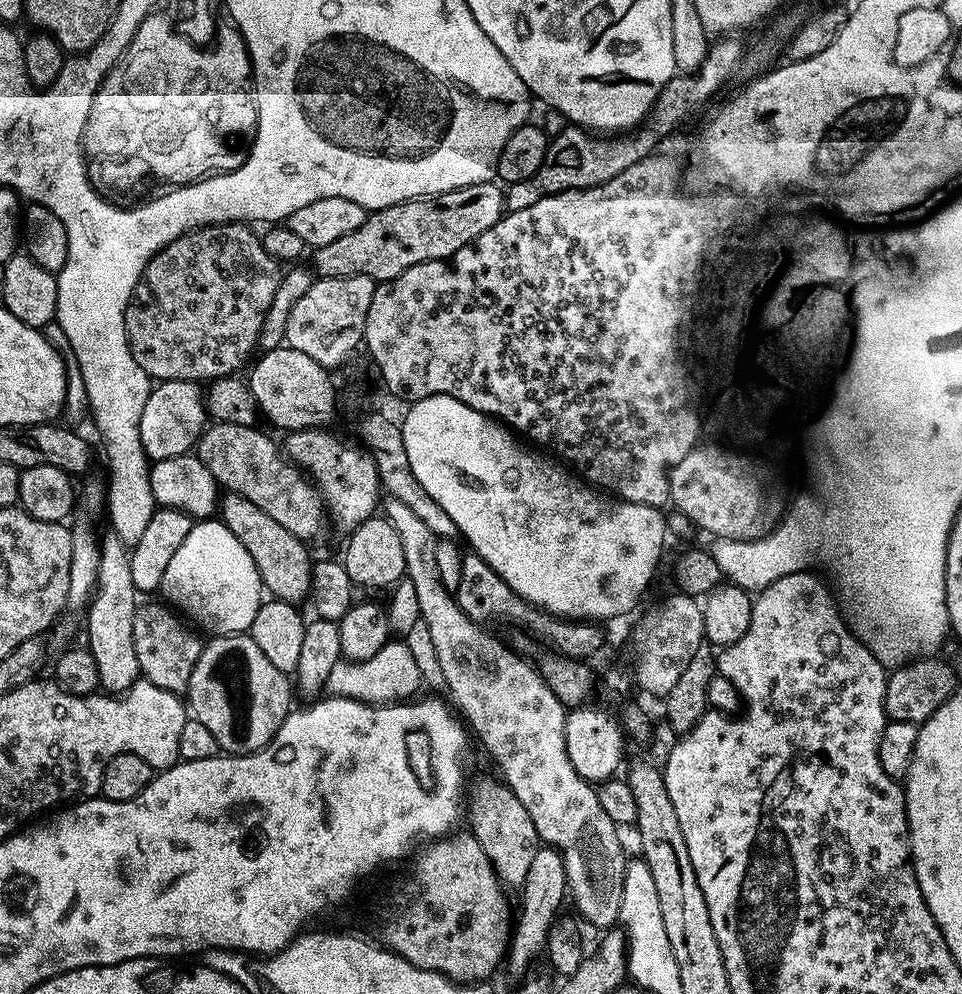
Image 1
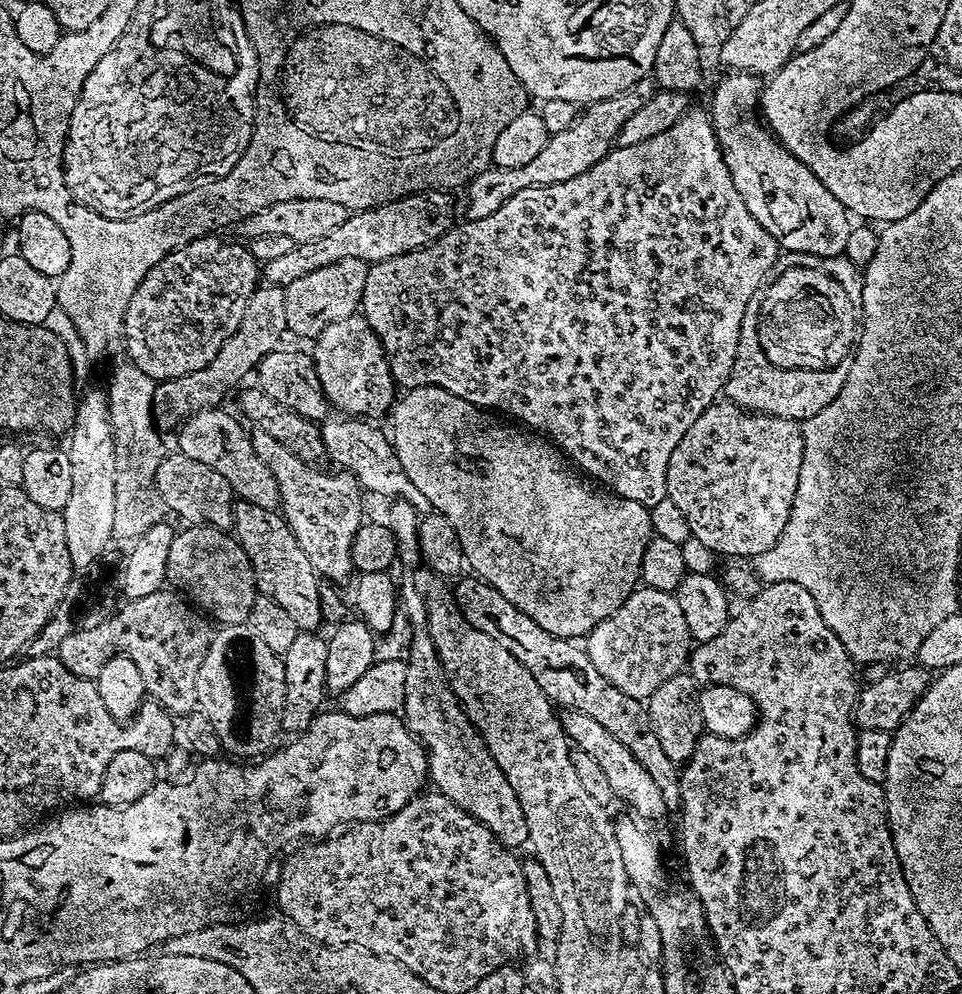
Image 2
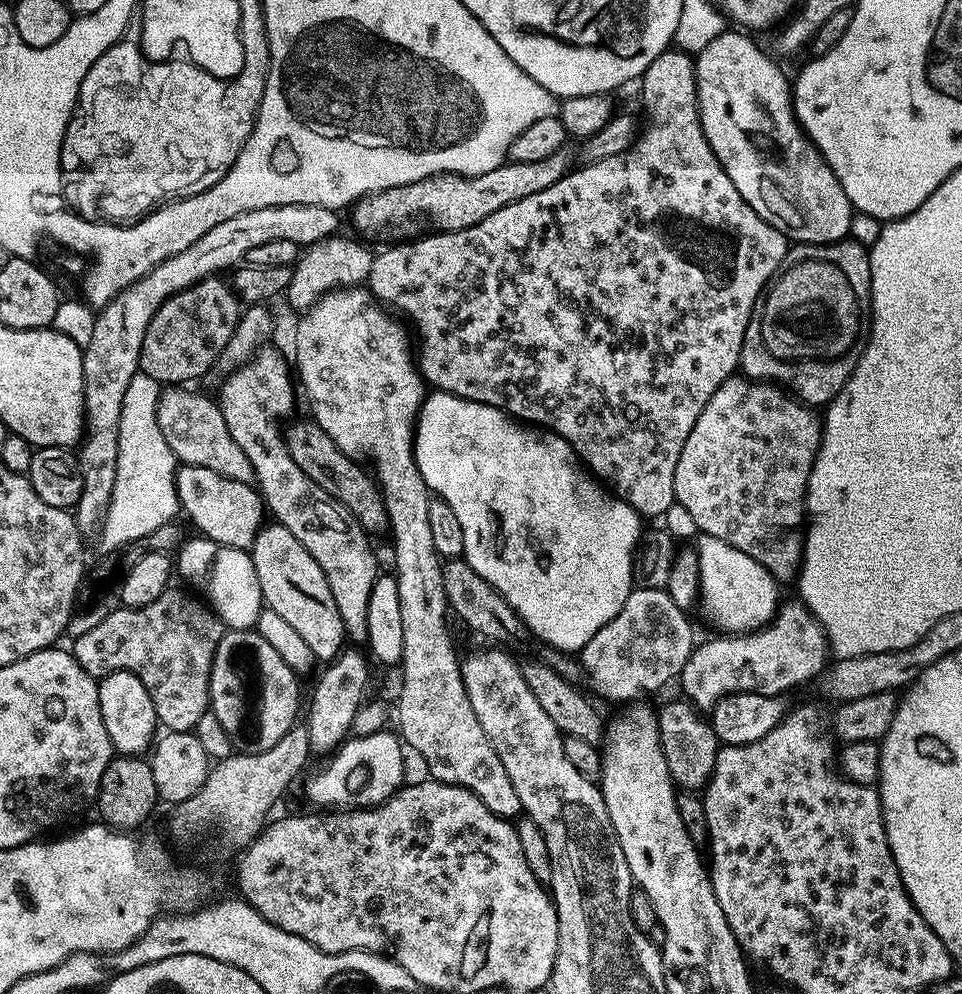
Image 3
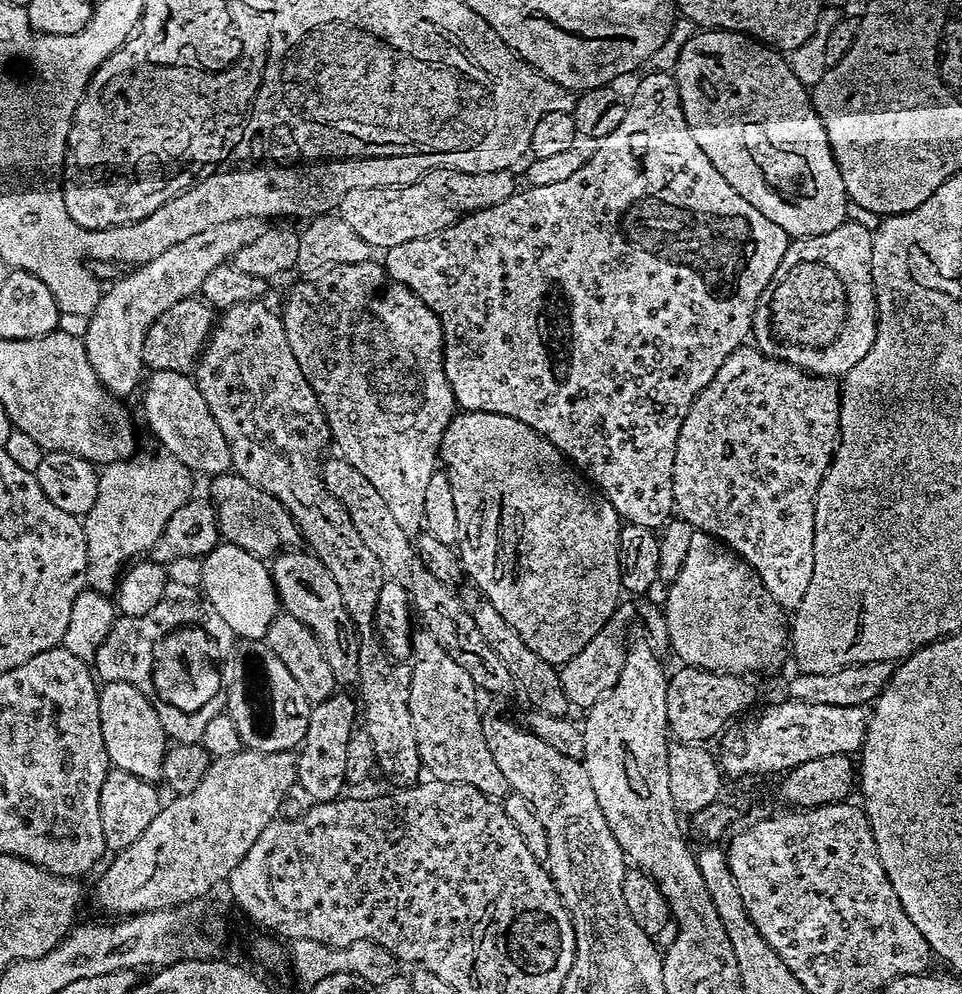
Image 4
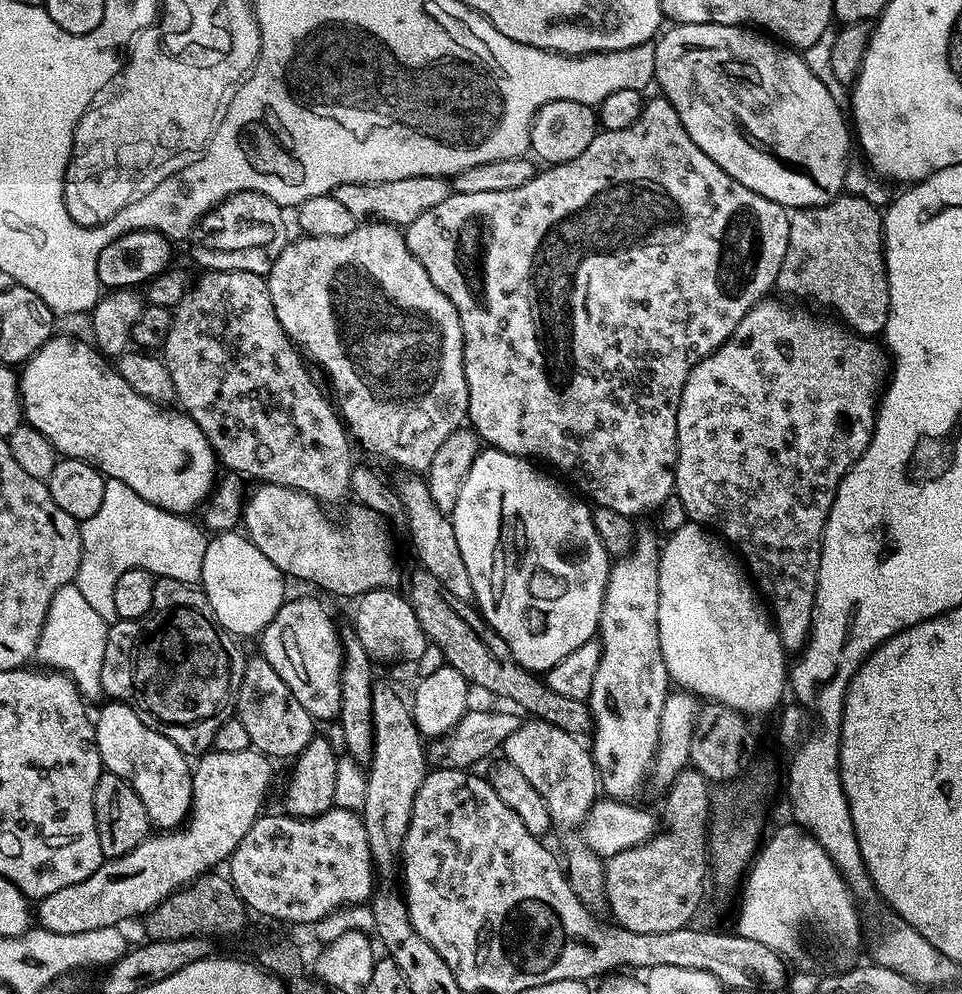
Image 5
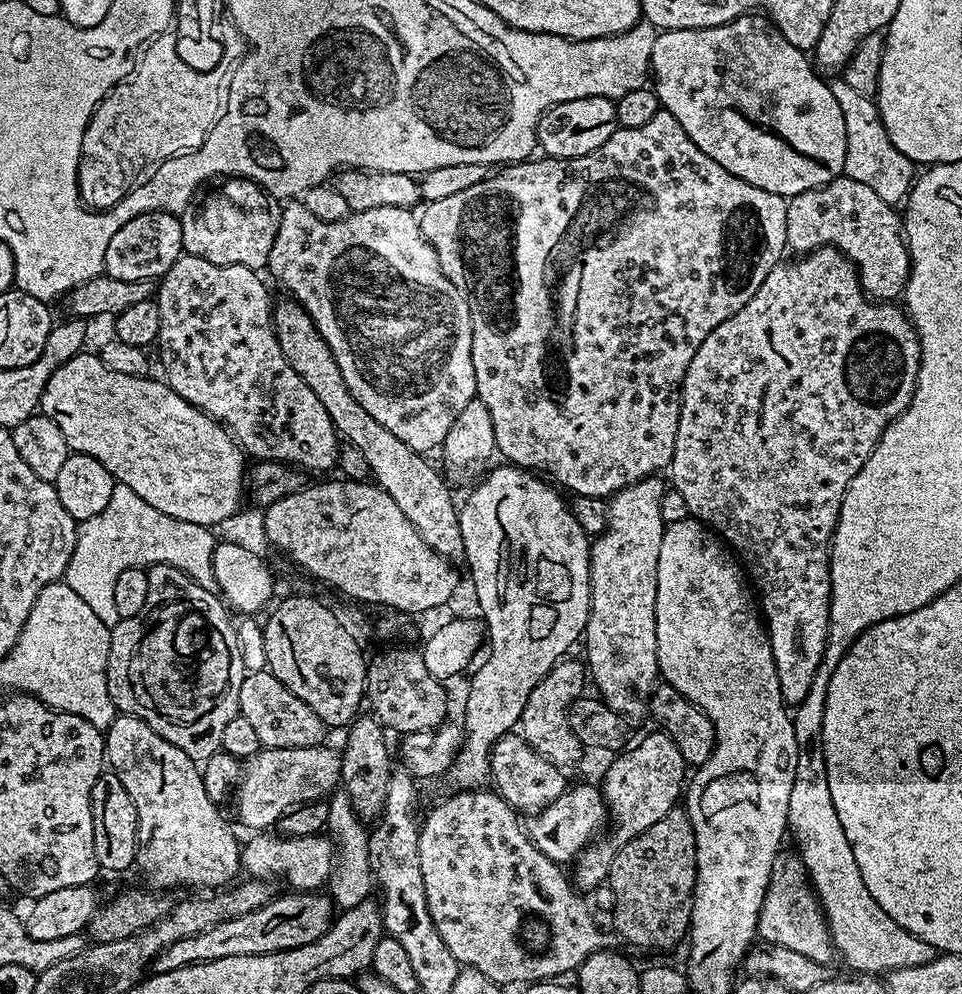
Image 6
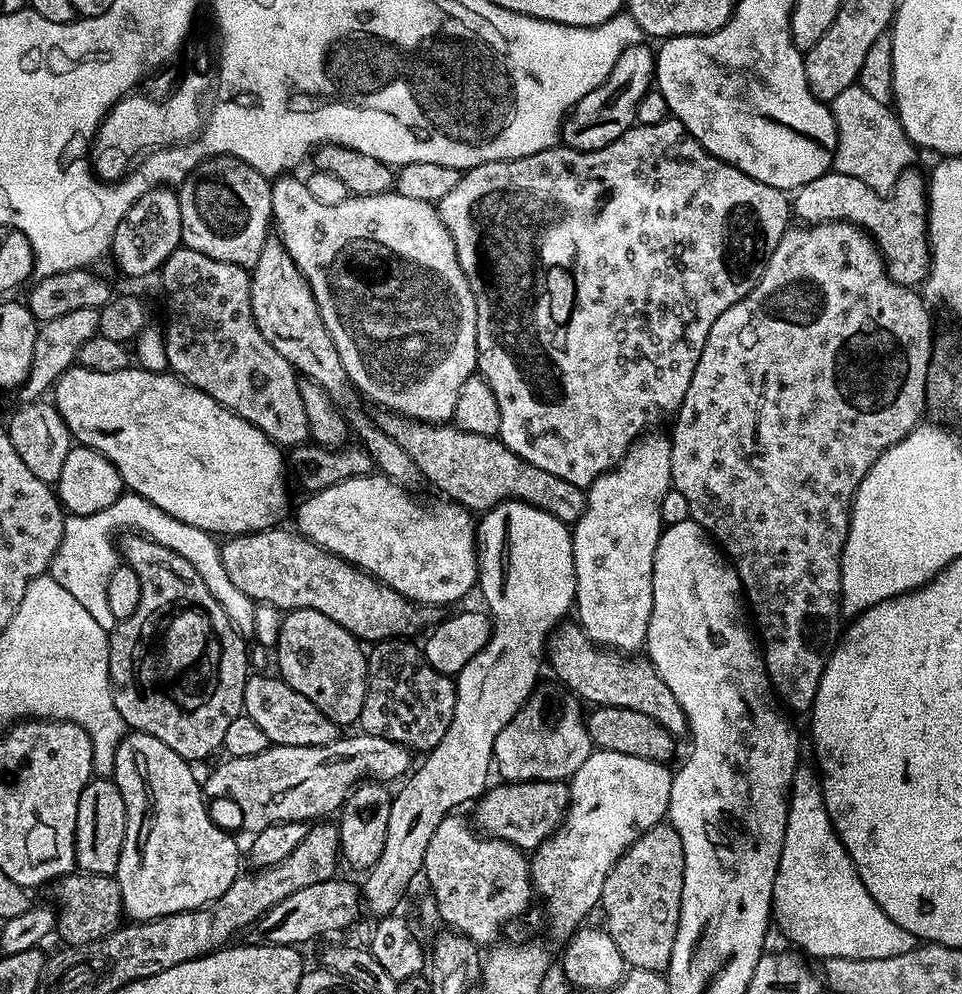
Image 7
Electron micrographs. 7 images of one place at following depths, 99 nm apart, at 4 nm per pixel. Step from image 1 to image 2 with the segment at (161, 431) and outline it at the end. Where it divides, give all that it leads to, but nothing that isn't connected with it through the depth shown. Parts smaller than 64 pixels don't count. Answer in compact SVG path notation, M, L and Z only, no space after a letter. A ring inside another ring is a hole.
M265 285L257 287L242 316L235 335L224 343L209 367L196 370L182 378L161 380L154 390L152 416L161 430L179 429L189 417L203 409L219 407L224 398L252 371L259 367L262 358L275 351L282 336L287 333L285 287Z

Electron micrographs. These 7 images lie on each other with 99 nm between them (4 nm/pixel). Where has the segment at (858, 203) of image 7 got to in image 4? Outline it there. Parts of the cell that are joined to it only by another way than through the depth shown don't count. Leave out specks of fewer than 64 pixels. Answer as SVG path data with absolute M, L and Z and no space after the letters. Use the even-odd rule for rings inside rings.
M855 218L838 225L837 228L826 230L824 234L817 236L806 236L793 239L796 248L816 248L816 256L820 256L820 265L829 267L838 278L842 280L850 290L850 322L840 341L831 348L819 352L819 354L809 354L802 351L795 357L795 364L805 371L811 372L815 376L830 376L833 378L843 378L848 371L874 346L876 337L876 287L872 284L872 233L871 227L859 224Z

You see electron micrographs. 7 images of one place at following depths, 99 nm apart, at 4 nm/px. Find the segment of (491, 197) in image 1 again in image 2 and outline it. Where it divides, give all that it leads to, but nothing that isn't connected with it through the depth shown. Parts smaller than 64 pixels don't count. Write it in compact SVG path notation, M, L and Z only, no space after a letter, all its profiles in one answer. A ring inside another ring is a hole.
M447 191L409 192L406 196L397 196L375 208L353 211L348 220L342 222L338 230L326 234L326 238L296 244L294 250L289 250L283 258L274 258L274 262L263 265L263 283L286 286L290 282L298 282L298 278L306 278L306 274L314 274L314 270L322 270L322 266L342 262L344 258L358 258L371 266L386 258L425 248L442 238L457 223L456 204L444 192Z

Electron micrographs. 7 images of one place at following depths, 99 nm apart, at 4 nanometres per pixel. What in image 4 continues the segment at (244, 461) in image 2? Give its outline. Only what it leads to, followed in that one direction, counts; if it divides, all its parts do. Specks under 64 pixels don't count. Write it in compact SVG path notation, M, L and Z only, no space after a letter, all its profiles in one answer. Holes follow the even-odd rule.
M178 370L149 371L142 384L144 392L144 416L148 419L148 428L156 435L156 440L161 444L163 451L172 456L178 462L182 462L194 474L205 472L208 478L223 476L231 469L232 459L226 446L226 438L222 438L222 432L218 430L218 424L214 422L214 416L210 414L210 408L206 406L206 400L196 386L196 381L188 372Z

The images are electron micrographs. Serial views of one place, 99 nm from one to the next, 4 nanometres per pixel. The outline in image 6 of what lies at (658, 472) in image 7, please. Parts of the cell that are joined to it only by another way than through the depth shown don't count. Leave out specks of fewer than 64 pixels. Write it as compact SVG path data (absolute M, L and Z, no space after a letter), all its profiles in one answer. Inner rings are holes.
M659 475L647 476L644 480L634 482L617 492L615 496L608 500L608 525L602 535L595 537L591 541L590 547L590 614L588 615L588 625L584 627L582 645L588 651L588 660L586 659L586 668L590 673L591 679L596 679L595 691L599 699L610 706L619 716L633 718L632 716L645 715L646 705L651 701L652 691L656 688L661 679L660 663L656 655L658 654L658 638L656 637L656 595L658 594L658 550L662 550L662 534L666 527L662 518L662 494L666 491L666 484L660 481Z

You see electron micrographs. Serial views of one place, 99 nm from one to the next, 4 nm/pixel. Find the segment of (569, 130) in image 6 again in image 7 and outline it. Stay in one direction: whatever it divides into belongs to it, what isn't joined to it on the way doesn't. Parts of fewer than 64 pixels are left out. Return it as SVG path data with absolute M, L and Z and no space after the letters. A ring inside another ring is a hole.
M644 42L631 44L626 50L622 50L618 62L614 62L614 70L610 70L610 74L597 88L590 90L590 94L586 94L576 103L575 108L572 109L562 125L562 140L567 147L579 152L593 152L610 142L614 142L619 136L626 134L628 128L637 123L638 104L642 102L644 95L653 87L656 75L656 57L653 49L651 47L648 49L646 45L647 43Z

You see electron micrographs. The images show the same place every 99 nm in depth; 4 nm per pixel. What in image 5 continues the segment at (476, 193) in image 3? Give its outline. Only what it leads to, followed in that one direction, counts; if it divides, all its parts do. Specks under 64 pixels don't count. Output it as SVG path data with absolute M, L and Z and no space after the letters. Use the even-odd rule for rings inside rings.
M417 174L410 178L384 180L375 182L349 182L339 184L331 193L350 214L354 214L357 222L379 222L407 226L418 218L418 214L426 214L426 210L434 210L438 202L442 202L450 195L450 184L440 174Z

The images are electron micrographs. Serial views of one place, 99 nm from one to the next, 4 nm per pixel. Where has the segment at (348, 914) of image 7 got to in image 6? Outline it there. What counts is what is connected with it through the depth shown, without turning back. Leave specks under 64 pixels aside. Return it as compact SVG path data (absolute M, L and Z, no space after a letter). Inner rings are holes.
M319 891L287 893L289 896L277 895L258 910L250 914L242 914L218 926L210 926L210 930L202 930L202 934L194 934L190 938L182 938L182 942L174 942L174 946L166 946L162 954L152 961L153 973L182 970L186 966L214 962L218 958L234 958L235 956L265 956L282 950L294 950L298 946L306 946L310 942L318 942L322 934L332 929L334 911L326 897Z

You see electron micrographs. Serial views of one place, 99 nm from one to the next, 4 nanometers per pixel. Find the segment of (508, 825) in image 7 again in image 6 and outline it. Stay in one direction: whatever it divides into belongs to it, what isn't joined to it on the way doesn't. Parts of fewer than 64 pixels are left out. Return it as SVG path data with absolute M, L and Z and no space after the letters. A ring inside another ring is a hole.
M580 784L577 788L569 787L541 812L529 815L526 831L535 848L542 850L546 858L564 866L567 865L567 860L568 863L573 861L583 848L592 843L603 824L606 824L606 809L601 789L597 785L595 788L592 784Z

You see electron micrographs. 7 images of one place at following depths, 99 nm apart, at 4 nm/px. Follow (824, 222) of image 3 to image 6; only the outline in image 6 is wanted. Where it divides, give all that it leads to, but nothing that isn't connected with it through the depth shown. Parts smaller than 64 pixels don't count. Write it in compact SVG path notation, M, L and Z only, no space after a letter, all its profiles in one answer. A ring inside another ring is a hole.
M745 14L737 20L731 20L728 24L713 28L661 31L654 42L650 76L653 81L656 79L654 91L660 99L663 111L674 114L674 118L678 118L678 126L682 126L682 130L690 134L694 146L698 146L702 154L714 158L714 162L718 162L722 170L730 170L730 174L750 182L750 186L758 186L762 190L770 190L770 194L791 198L806 190L822 188L832 180L837 180L843 173L846 162L846 118L842 118L842 106L838 106L838 98L834 98L831 83L827 79L824 81L825 77L817 71L813 61L809 57L807 60L804 56L807 56L805 49L795 48L793 44L786 42L779 27L773 24L767 15Z

